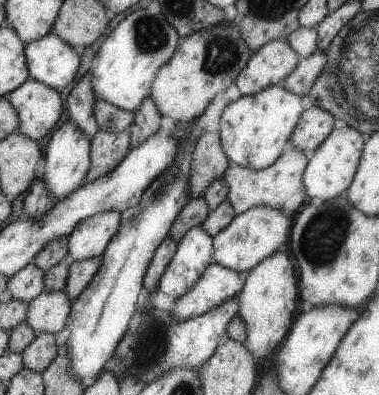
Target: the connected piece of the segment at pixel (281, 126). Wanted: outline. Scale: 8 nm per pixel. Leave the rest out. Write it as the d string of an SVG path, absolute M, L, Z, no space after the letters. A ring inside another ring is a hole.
M282 85L273 86L257 95L240 97L224 106L221 115L221 143L230 163L252 170L264 170L285 154L304 109L304 99L287 91Z

